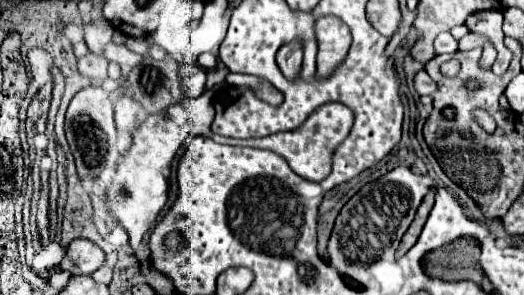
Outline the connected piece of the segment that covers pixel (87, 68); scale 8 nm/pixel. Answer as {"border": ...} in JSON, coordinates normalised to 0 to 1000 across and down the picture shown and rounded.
{"border":[[[170,180],[151,200],[151,247],[158,247],[158,261],[170,261],[181,281],[197,281],[204,268],[204,200]]]}

